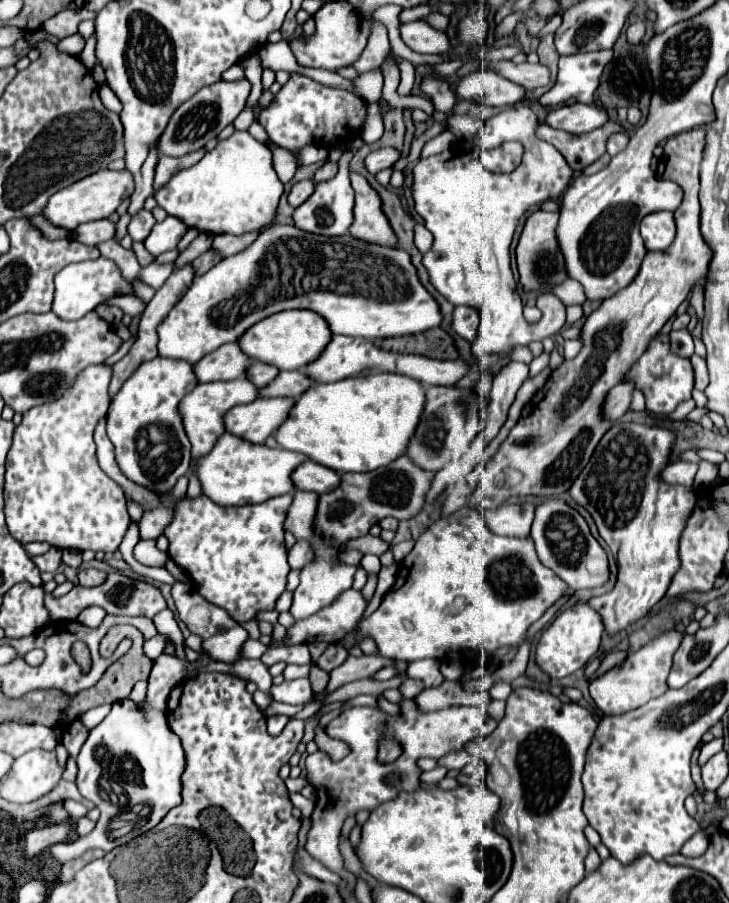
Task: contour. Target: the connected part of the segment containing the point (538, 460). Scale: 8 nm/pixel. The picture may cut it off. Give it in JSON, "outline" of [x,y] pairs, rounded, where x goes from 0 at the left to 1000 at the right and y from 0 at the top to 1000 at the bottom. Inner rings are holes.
{"outline":[[[966,141],[919,152],[911,161],[900,194],[927,200],[938,209],[938,223],[925,234],[927,265],[905,280],[886,280],[870,313],[848,322],[842,329],[804,351],[798,364],[798,389],[757,411],[752,426],[719,449],[716,462],[700,475],[678,506],[661,517],[658,542],[678,557],[689,559],[697,550],[746,550],[765,553],[793,530],[793,524],[809,511],[820,488],[837,475],[837,466],[826,462],[826,444],[831,433],[853,424],[870,400],[889,386],[897,371],[927,347],[930,338],[944,329],[949,316],[971,302],[977,278],[960,260],[957,227],[957,183],[966,165]],[[700,522],[716,524],[716,530],[697,530]]]}

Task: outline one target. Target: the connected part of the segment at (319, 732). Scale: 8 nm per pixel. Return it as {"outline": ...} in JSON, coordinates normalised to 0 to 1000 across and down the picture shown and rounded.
{"outline":[[[433,805],[433,816],[431,816],[431,821],[436,823],[436,827],[439,829],[444,829],[458,843],[464,843],[464,841],[472,841],[477,834],[480,834],[480,827],[472,823],[472,821],[464,821],[464,818],[455,818],[455,816],[450,816],[447,812],[444,812],[444,807],[439,807],[439,805]]]}

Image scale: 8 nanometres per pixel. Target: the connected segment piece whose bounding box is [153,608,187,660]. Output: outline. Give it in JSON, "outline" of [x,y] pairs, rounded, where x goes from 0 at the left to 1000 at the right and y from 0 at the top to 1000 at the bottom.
{"outline":[[[225,674],[210,684],[210,690],[215,699],[221,702],[232,704],[232,707],[239,710],[241,714],[241,725],[240,728],[257,731],[252,725],[252,707],[250,700],[239,684],[239,680],[233,674]]]}

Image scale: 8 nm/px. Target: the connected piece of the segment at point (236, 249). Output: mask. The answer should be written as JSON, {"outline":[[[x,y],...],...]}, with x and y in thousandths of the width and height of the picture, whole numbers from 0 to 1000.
{"outline":[[[340,258],[332,262],[318,262],[318,260],[296,260],[291,267],[288,278],[299,280],[305,287],[318,285],[321,280],[329,280],[332,276],[337,276],[348,265],[354,262],[354,258]]]}

